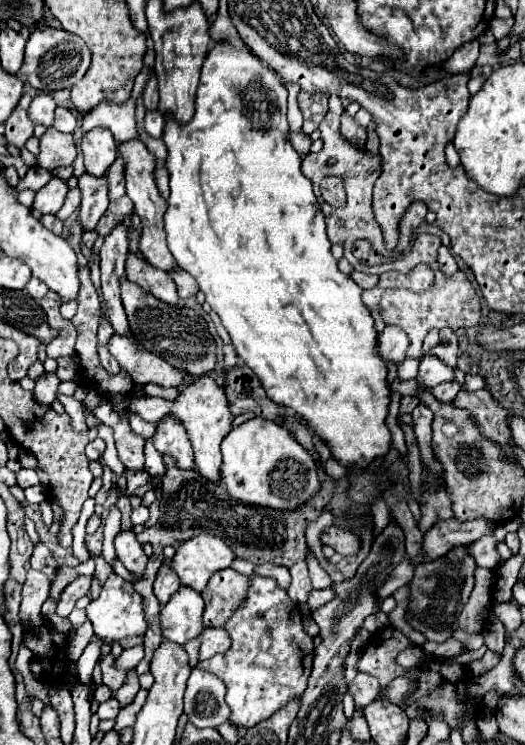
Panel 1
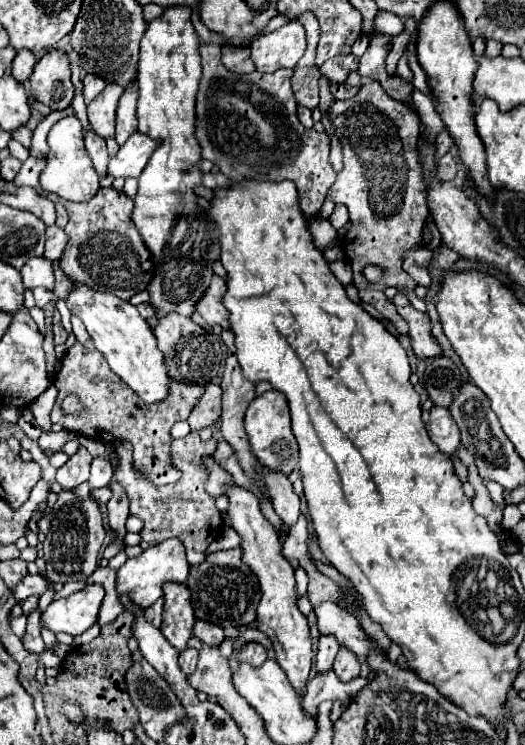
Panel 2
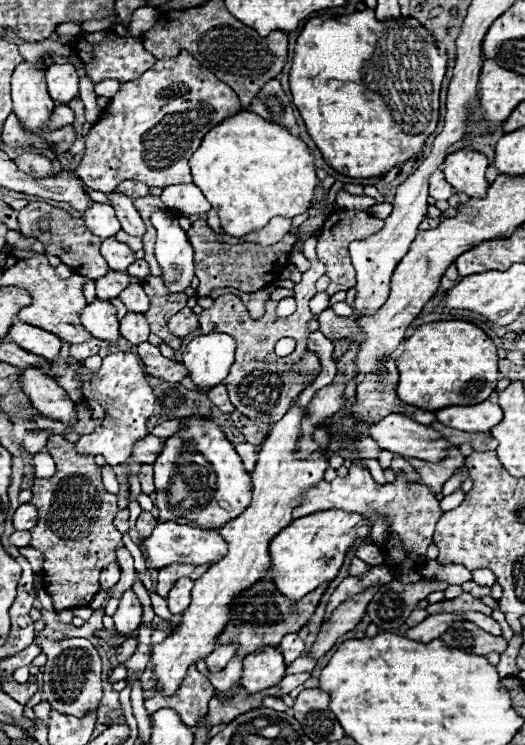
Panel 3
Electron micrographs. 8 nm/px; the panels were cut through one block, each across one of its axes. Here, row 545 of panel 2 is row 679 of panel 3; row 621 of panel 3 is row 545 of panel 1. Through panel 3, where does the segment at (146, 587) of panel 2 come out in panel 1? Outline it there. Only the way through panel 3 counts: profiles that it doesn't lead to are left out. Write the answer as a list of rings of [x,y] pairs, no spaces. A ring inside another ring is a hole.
[[[200,534],[180,544],[170,566],[180,576],[180,582],[202,592],[210,576],[218,570],[230,568],[236,554],[218,536]]]

